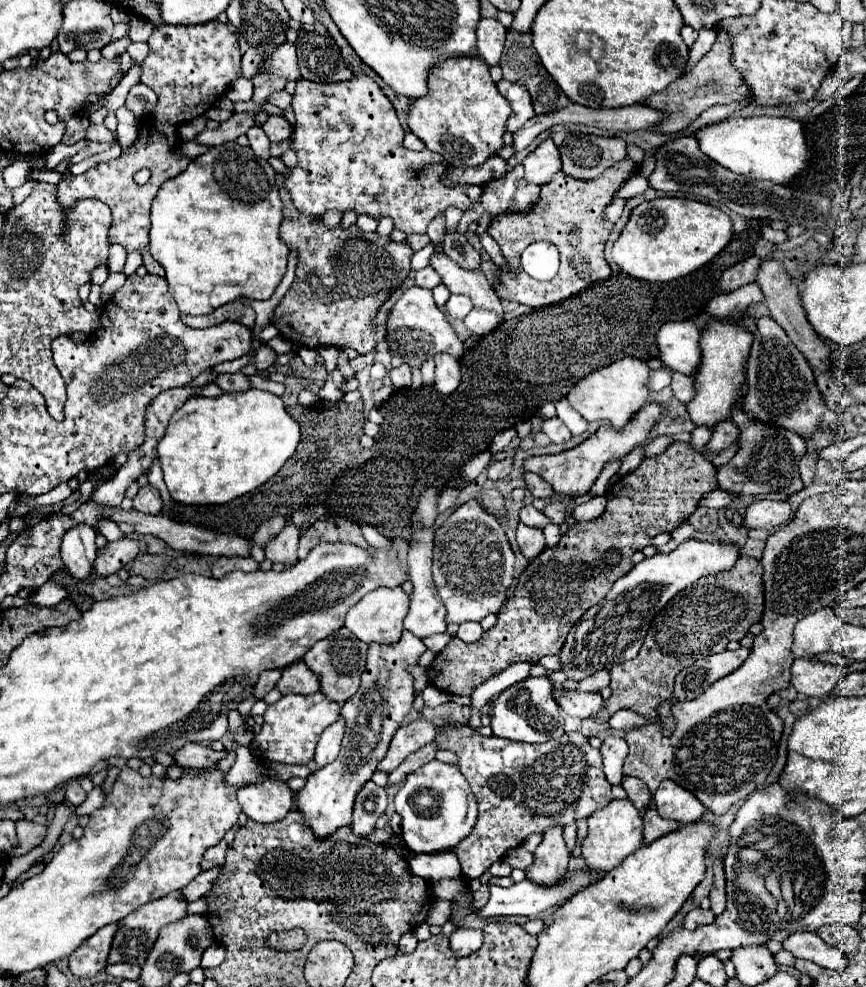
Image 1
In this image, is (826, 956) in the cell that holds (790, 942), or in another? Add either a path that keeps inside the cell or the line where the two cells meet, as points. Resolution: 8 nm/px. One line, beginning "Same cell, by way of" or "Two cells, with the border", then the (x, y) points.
Same cell, by way of (807, 952)

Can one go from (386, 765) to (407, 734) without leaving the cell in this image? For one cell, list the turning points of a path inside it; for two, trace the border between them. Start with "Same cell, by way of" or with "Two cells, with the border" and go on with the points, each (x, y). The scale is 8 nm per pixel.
Same cell, by way of (403, 752)

